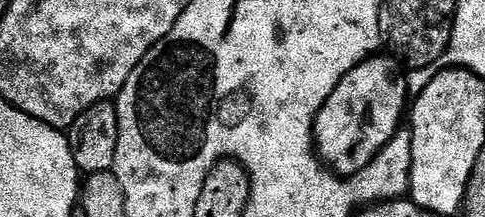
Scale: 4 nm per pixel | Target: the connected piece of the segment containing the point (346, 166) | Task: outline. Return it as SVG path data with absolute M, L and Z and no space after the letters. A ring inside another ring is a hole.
M374 54L352 68L339 86L335 86L327 102L323 102L313 123L315 151L322 165L339 176L348 178L357 172L364 173L370 167L368 164L376 158L377 151L392 142L401 124L401 115L404 112L406 115L410 99L406 73L392 55L381 55Z

